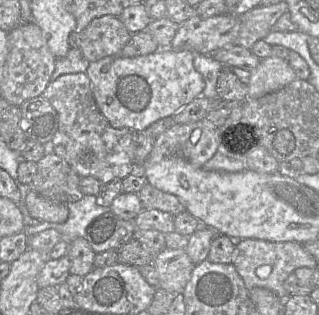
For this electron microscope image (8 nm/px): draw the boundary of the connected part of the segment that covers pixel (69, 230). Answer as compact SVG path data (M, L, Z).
M84 195L80 200L66 204L69 210L68 218L63 223L40 222L37 225L25 226L24 232L33 236L47 229L59 232L61 240L71 243L78 237L85 237L87 227L110 207L97 204L95 195Z

